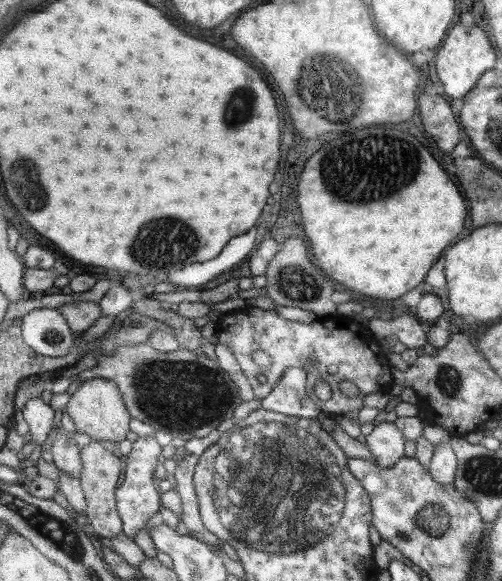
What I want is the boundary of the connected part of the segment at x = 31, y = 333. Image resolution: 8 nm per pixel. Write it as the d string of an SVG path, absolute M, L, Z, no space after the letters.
M33 310L21 320L23 340L36 355L58 358L70 354L76 338L59 310Z

